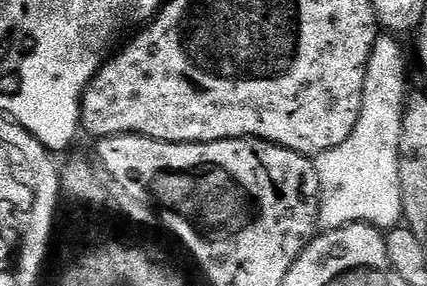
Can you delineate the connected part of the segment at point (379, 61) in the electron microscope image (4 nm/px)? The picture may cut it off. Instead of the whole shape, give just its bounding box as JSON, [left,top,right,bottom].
[317,35,406,231]

